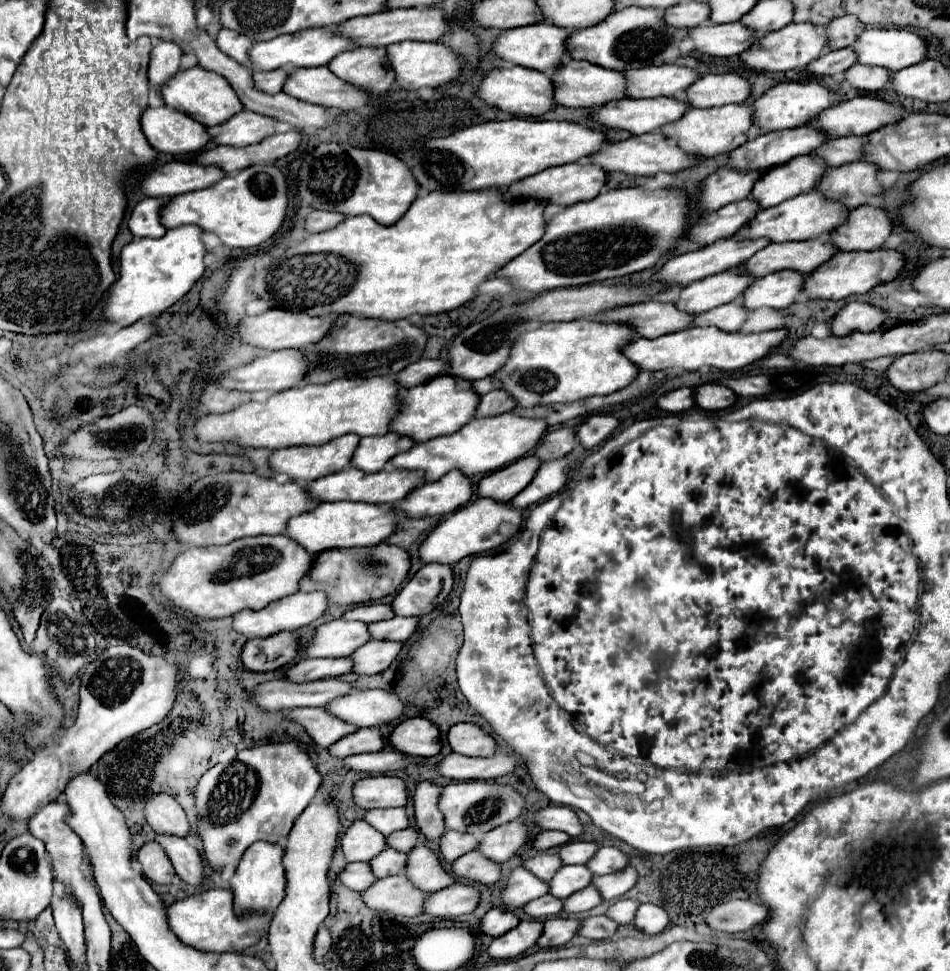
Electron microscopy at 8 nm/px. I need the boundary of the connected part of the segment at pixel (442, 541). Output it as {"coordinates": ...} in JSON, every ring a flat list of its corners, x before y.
{"coordinates":[[481,498,481,500,475,500,459,508,447,520,443,520,437,528,433,528,419,546,419,558,423,564,429,564,429,562,455,564,465,556,479,554,479,552,501,546,513,534,517,534,519,526,521,526,519,510,511,508,507,502,495,502,489,498]]}

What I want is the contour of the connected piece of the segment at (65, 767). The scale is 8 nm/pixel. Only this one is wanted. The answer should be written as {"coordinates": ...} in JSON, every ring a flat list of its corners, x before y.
{"coordinates":[[111,646,103,650,81,676,81,702,75,724,53,736,51,742,37,750,13,776,1,800,3,816,11,820,31,818,39,808,55,802,73,776,87,772,121,740,159,724,175,702,177,684,177,666,167,664,163,658,131,646]]}

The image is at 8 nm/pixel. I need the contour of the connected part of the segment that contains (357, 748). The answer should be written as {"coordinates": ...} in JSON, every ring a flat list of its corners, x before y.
{"coordinates":[[369,728,369,730,355,730,353,734,347,734,345,738,331,744,329,752,337,758,345,758,361,752,377,752,383,748,385,748,385,740,379,728]]}

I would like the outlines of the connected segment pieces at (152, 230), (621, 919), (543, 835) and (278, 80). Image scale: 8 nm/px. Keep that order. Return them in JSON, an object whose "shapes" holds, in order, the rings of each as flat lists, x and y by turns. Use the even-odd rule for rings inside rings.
{"shapes":[[[143,198,127,220,127,226,137,238,161,238,165,226,159,224,159,208,165,204,163,198]],[[619,900,609,906,607,918,615,920,617,924,629,924,633,920,637,906,639,906,639,902,635,902,635,900]],[[541,830,541,832,533,838,531,846,533,846,535,850,551,850,551,848,563,846,563,844,569,842,569,840,571,840,571,838,569,838,565,832,559,832,559,830]],[[271,70,271,72,255,72,253,74,253,84,257,90,265,94,277,94,281,92,281,86,285,84,285,74,287,70]]]}

